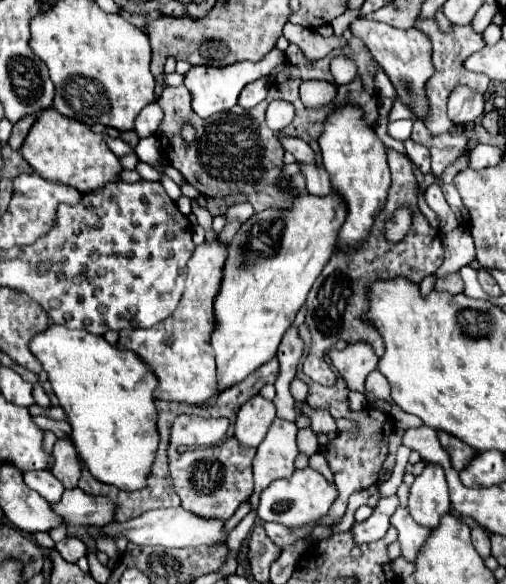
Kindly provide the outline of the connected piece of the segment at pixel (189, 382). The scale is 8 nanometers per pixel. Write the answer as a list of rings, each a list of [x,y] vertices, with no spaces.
[[[218,239],[204,241],[194,249],[188,263],[188,289],[178,309],[152,329],[126,329],[120,331],[118,347],[134,349],[158,375],[156,399],[184,401],[192,405],[206,403],[218,395],[214,349],[210,347],[210,335],[214,331],[214,299],[220,291],[222,271],[226,261],[226,245]]]

